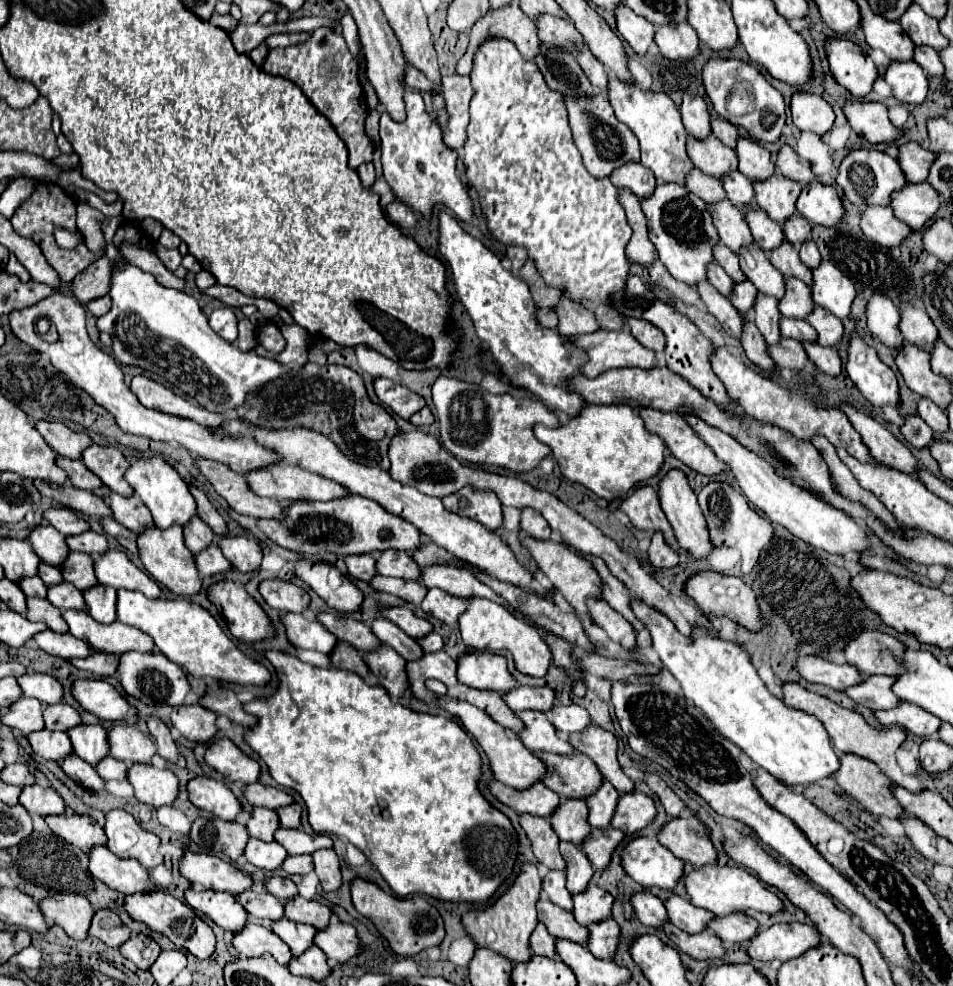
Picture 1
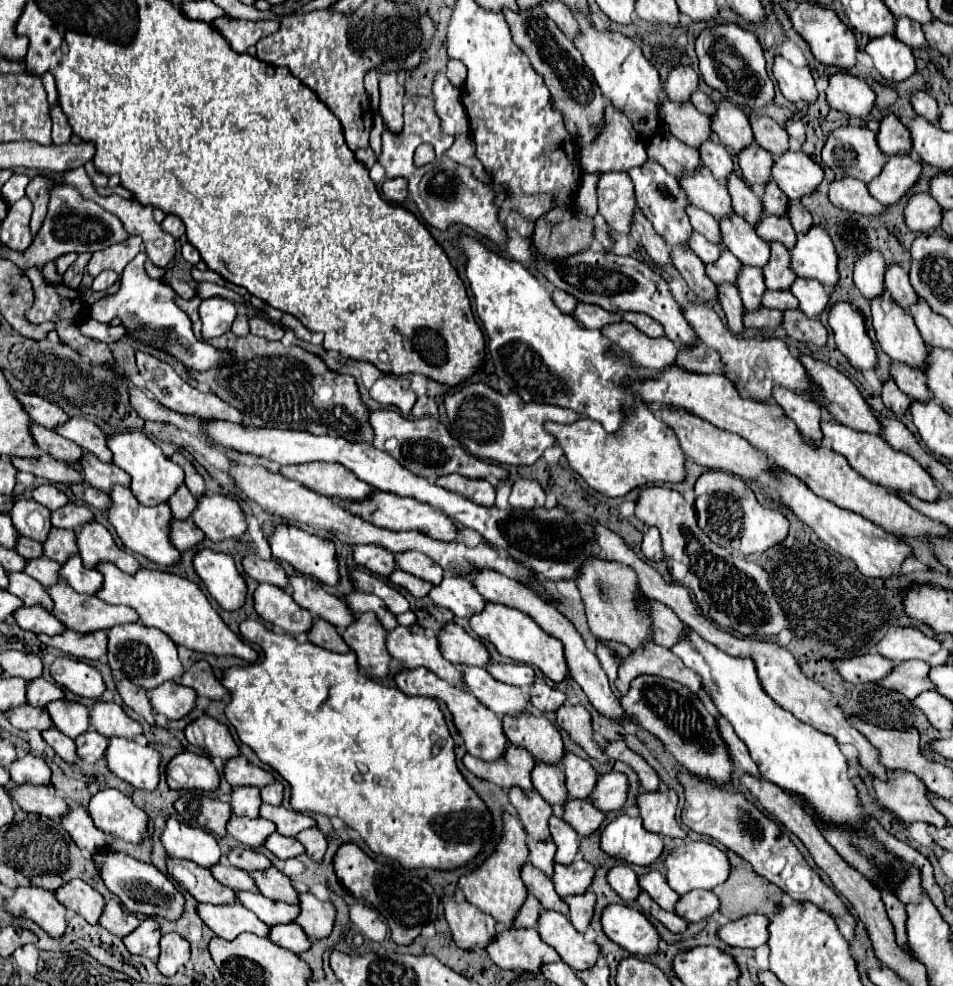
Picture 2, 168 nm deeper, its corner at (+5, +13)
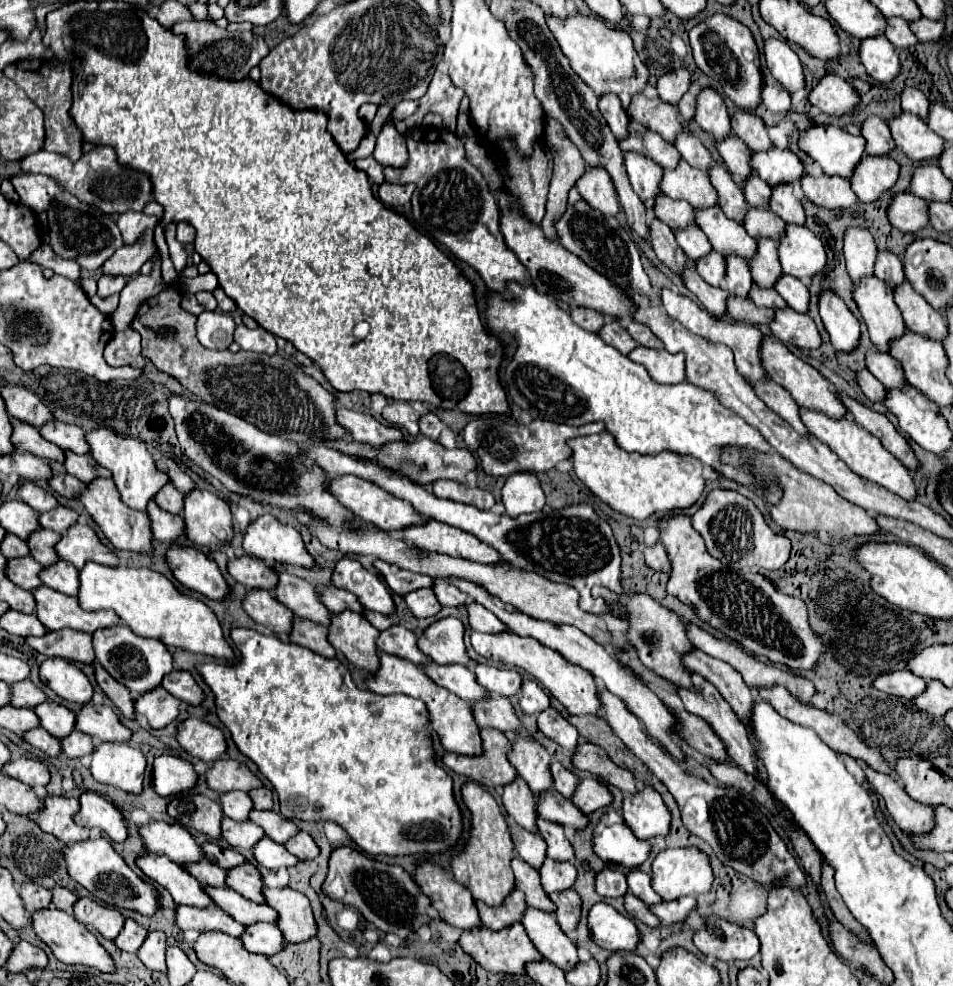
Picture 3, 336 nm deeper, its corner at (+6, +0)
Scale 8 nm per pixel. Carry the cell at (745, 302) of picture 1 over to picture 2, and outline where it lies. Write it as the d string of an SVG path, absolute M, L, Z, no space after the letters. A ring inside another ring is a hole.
M723 248L721 258L719 258L715 264L707 266L707 276L709 276L715 284L723 284L723 282L735 284L735 278L739 276L741 266L743 266L743 264L741 264L727 248Z

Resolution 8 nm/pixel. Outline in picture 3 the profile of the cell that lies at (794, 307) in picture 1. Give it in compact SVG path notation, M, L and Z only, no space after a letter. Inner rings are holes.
M756 239L758 255L750 259L750 273L754 283L760 287L774 287L776 279L782 275L782 267L778 263L778 243L774 239Z

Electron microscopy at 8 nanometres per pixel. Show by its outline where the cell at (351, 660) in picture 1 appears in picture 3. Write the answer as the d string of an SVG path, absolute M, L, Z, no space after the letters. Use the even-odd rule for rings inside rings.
M294 617L292 631L290 631L290 641L300 643L302 647L312 649L318 655L324 655L324 657L330 657L330 659L336 655L334 647L328 643L328 629L324 625L314 623L314 621Z

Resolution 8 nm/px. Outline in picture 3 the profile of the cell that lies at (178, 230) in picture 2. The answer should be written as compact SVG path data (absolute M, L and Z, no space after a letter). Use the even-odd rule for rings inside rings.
M180 221L180 223L178 223L178 233L176 233L176 237L178 237L180 243L186 245L186 243L194 241L194 235L196 235L196 231L194 231L192 225L188 225L186 221Z

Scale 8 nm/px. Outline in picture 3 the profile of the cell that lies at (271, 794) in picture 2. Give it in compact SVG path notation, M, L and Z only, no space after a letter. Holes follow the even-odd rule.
M258 787L254 791L248 791L252 803L256 809L272 809L272 793L266 787Z

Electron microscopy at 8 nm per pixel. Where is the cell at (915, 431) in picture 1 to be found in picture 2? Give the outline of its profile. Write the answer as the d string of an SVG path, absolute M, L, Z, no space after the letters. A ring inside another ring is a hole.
M885 382L883 384L883 404L887 410L891 410L897 418L901 418L903 414L909 412L909 406L911 406L911 398L907 394L903 394L895 382Z

